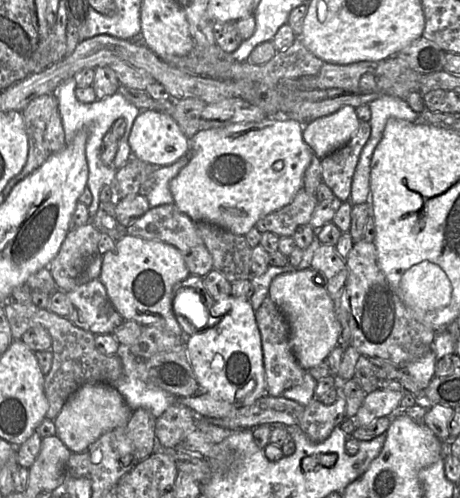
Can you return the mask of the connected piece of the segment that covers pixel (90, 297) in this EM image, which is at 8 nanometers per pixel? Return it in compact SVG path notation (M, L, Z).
M98 278L80 282L66 295L70 302L67 318L77 327L94 335L112 334L125 321L111 304Z

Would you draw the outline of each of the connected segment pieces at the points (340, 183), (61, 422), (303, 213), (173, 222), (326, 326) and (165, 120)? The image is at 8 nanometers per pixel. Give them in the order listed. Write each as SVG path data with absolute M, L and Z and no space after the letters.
M360 121L357 131L346 145L321 158L322 182L341 202L349 201L353 176L370 132L369 122Z
M85 384L71 395L53 422L56 435L66 447L72 453L81 453L104 433L126 426L132 412L122 395L111 385Z
M301 188L291 203L259 219L255 228L260 232L271 232L279 237L292 237L296 230L308 225L318 204L316 195Z
M163 204L150 208L142 216L126 226L127 234L147 240L156 240L174 246L181 253L191 275L204 277L212 269L212 258L197 233L195 222L181 212L175 204Z
M311 268L282 273L272 280L267 296L288 322L290 346L300 366L308 371L326 361L330 352L339 344L341 325L323 278Z
M141 110L128 137L131 156L154 166L175 163L189 150L188 138L170 116L156 110Z

